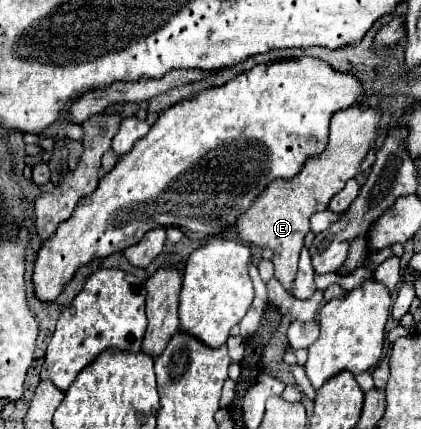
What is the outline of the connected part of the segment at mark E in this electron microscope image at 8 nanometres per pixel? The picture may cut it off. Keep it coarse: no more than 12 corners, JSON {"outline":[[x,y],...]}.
{"outline":[[381,107],[331,117],[325,151],[271,181],[233,229],[287,291],[311,215],[359,175]]}

